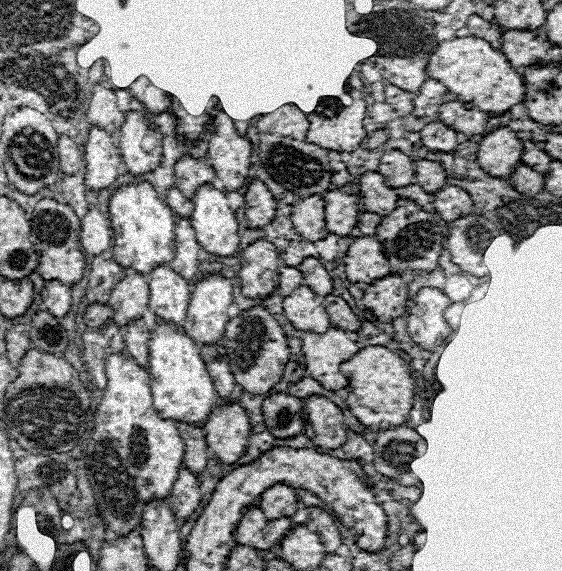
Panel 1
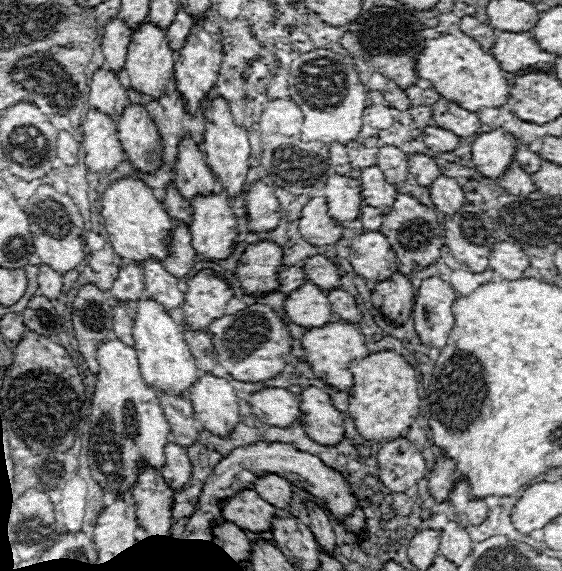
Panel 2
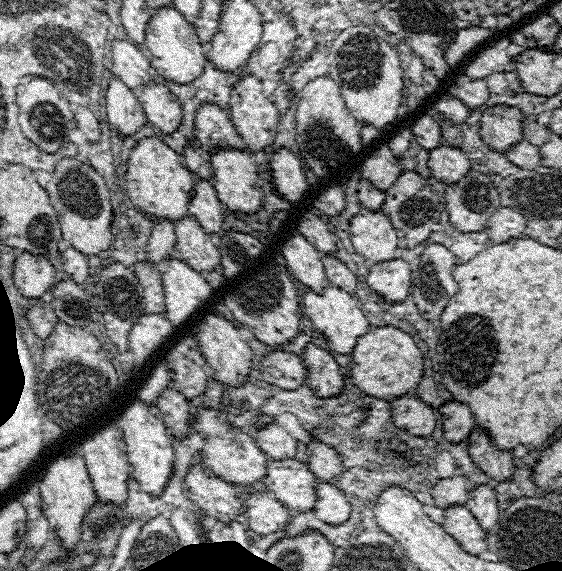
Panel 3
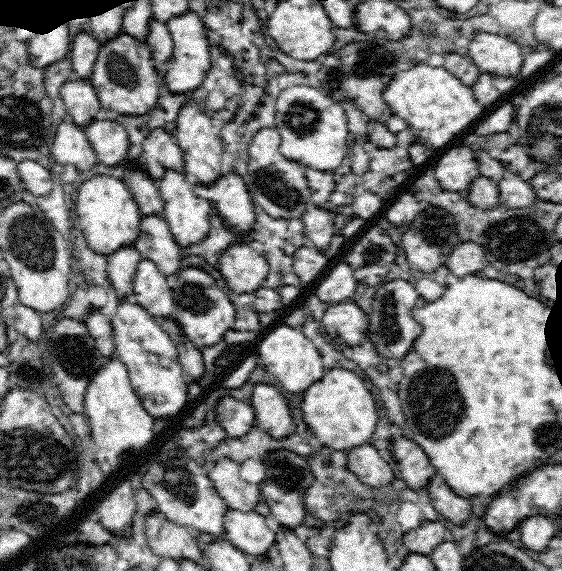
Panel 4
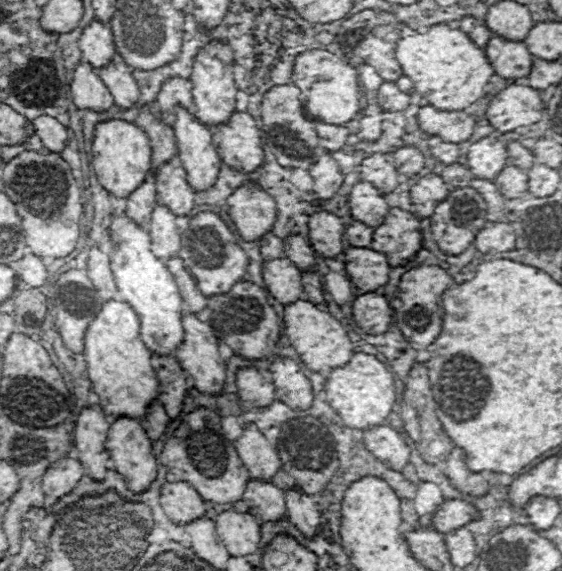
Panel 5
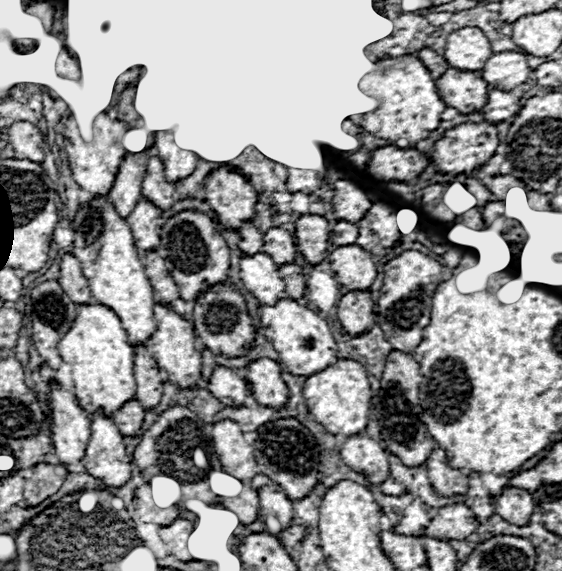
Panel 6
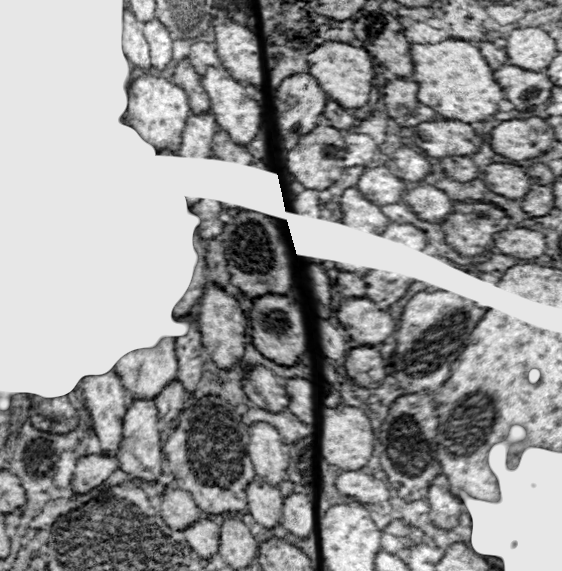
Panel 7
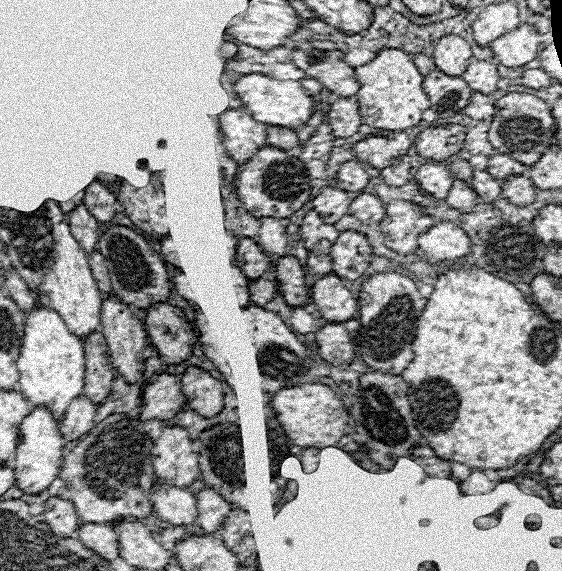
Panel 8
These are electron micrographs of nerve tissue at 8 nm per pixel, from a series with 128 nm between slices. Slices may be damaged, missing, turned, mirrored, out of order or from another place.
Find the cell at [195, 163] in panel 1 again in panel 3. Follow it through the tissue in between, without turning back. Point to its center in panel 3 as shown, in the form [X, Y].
[216, 131]

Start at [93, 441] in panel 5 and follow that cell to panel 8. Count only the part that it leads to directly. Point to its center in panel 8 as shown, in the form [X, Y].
[5, 411]

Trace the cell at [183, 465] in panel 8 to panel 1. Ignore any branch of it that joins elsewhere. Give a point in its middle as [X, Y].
[280, 500]

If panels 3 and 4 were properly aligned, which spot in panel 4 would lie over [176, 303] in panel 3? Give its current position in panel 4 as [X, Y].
[137, 370]

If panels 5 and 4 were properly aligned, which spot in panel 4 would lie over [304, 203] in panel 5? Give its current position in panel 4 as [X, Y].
[293, 245]

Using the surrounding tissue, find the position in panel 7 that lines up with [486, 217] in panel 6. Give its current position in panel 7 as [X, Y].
[558, 196]

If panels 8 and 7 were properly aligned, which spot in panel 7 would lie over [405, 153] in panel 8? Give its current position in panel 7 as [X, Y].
[467, 148]

